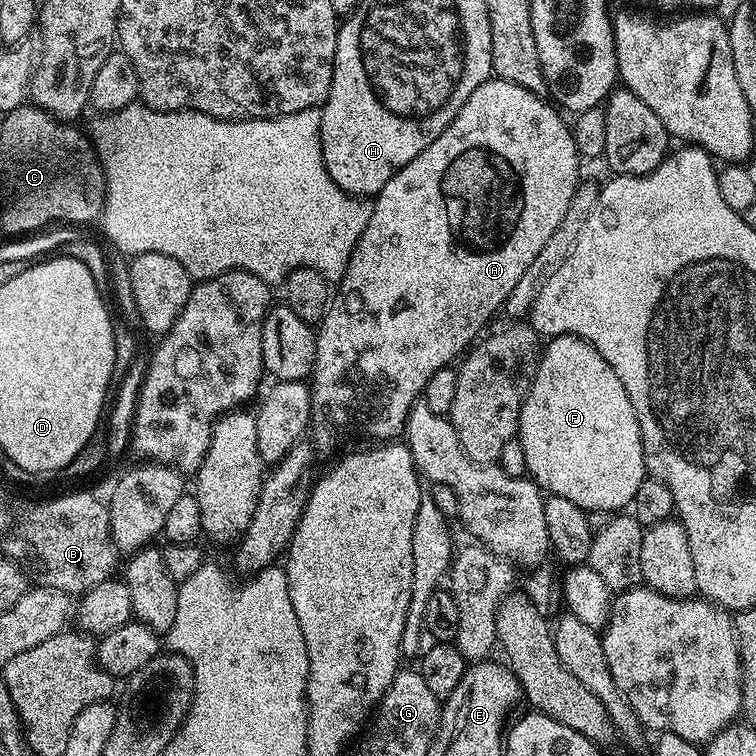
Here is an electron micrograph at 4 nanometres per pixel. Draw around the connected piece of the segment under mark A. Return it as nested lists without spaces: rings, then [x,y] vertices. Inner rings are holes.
[[[489,78],[476,87],[470,98],[466,98],[454,122],[450,122],[450,126],[446,126],[446,130],[442,130],[442,134],[438,134],[438,138],[434,138],[434,142],[430,142],[430,146],[426,146],[426,150],[418,154],[418,158],[406,162],[406,166],[402,166],[402,170],[398,170],[398,174],[394,174],[394,178],[390,178],[390,182],[382,186],[380,193],[371,201],[372,213],[354,246],[344,277],[335,285],[328,308],[315,329],[316,361],[310,377],[310,440],[317,453],[330,451],[336,444],[336,428],[348,428],[352,423],[361,424],[365,434],[373,436],[371,439],[376,442],[388,442],[399,437],[403,433],[408,412],[424,395],[424,387],[430,374],[449,367],[481,335],[480,328],[487,326],[488,319],[503,309],[506,298],[514,290],[514,286],[518,286],[518,278],[526,274],[526,266],[530,266],[530,262],[538,258],[538,250],[546,246],[550,234],[558,230],[558,222],[566,218],[566,210],[570,208],[570,202],[582,180],[582,157],[574,146],[571,127],[566,120],[564,124],[563,118],[565,119],[543,95],[526,90],[514,82]]]

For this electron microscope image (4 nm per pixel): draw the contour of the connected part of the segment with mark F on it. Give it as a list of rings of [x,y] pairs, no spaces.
[[[579,334],[554,336],[543,345],[536,376],[520,411],[518,439],[525,451],[527,475],[545,493],[570,498],[587,513],[606,510],[616,514],[627,509],[646,475],[642,434],[634,406],[630,406],[630,394],[626,394],[626,386],[622,386],[622,378],[614,374],[610,362]]]

